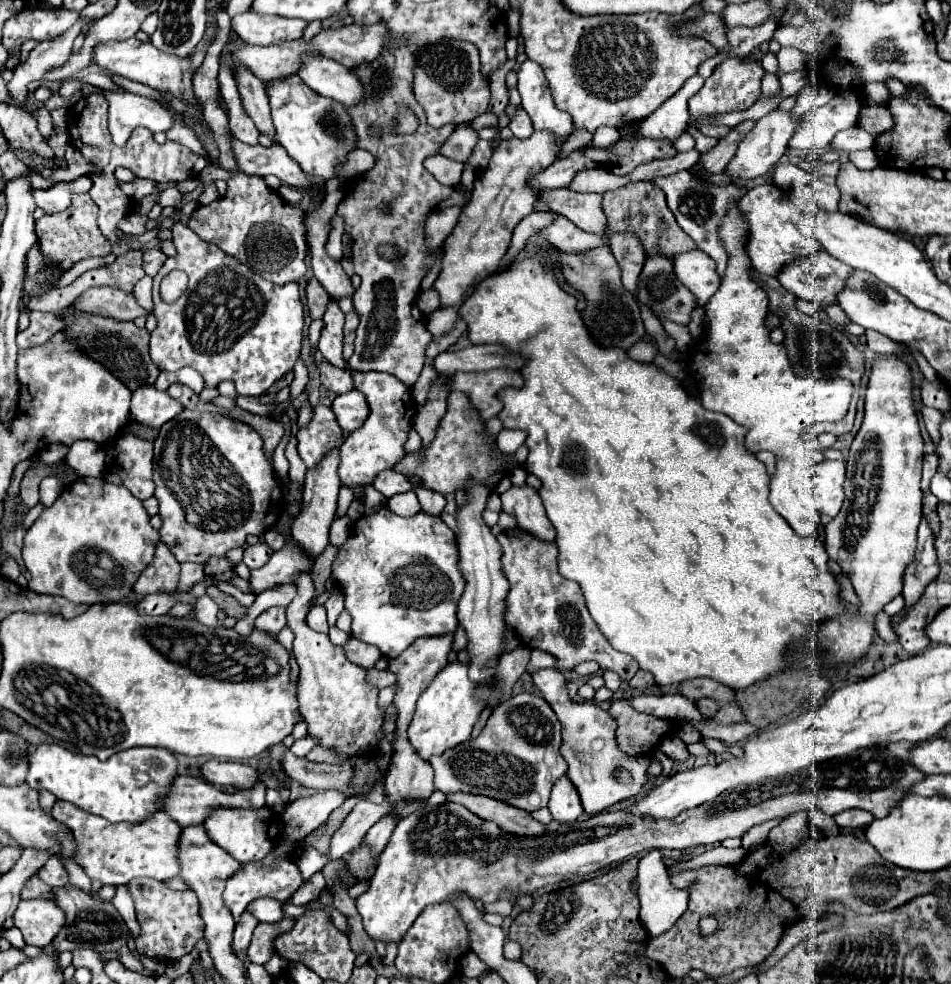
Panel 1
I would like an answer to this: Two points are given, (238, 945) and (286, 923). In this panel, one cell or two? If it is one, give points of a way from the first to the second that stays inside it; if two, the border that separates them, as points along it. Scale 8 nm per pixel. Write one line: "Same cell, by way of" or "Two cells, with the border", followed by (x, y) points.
Two cells, with the border (247, 951), (254, 929), (256, 928), (256, 925), (258, 925), (259, 922)

